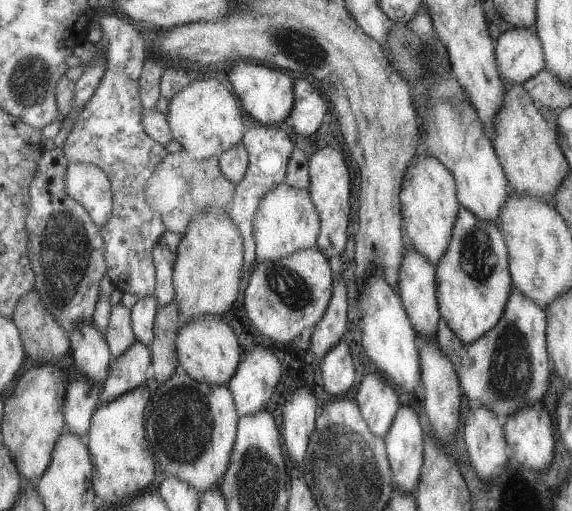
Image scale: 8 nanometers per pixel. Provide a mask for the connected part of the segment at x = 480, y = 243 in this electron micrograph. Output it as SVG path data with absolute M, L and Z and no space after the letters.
M460 205L450 242L436 267L437 299L441 317L466 344L484 336L498 324L513 286L509 250L498 224L478 218Z

